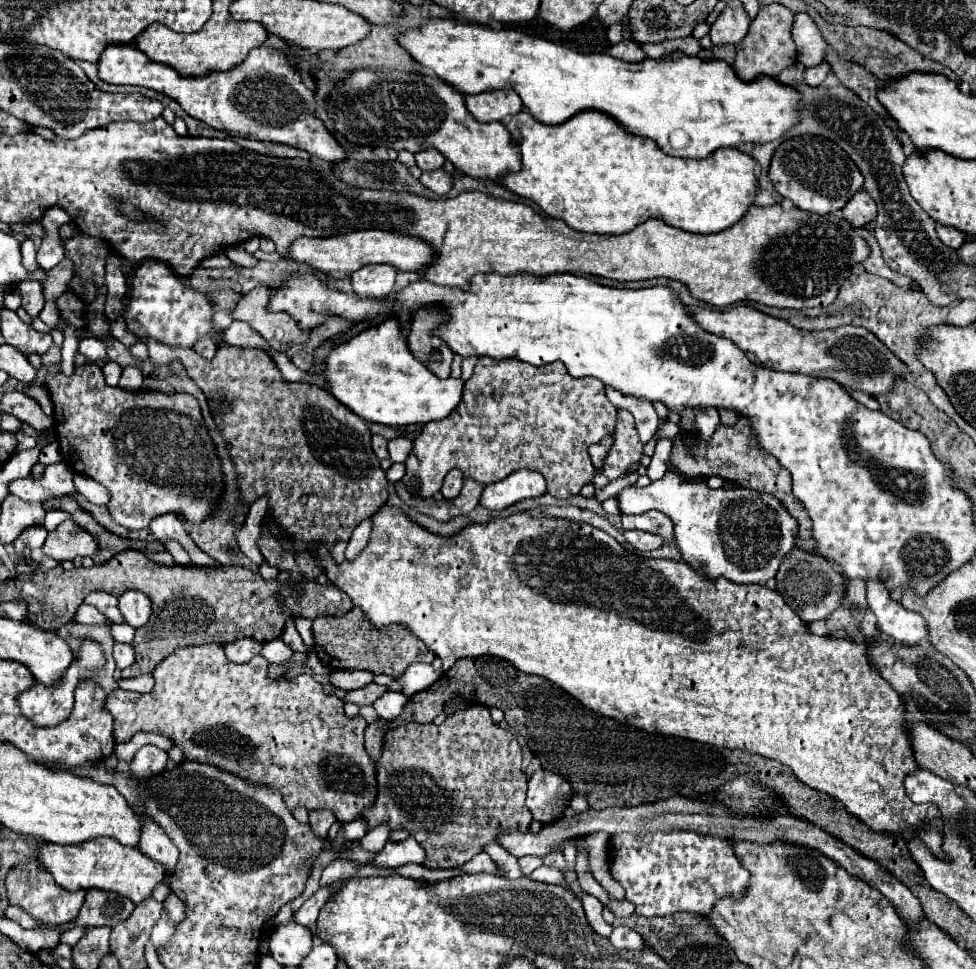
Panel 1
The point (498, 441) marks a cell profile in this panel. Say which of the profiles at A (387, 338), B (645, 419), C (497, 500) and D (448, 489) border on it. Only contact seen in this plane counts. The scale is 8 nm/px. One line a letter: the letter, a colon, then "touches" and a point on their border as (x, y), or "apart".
A: touches (450, 411)
B: touches (608, 399)
C: touches (519, 470)
D: touches (447, 473)

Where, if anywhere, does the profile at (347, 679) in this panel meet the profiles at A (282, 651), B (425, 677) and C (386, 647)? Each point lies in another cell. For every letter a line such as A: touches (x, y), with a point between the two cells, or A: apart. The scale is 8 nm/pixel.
A: apart
B: apart
C: touches (354, 669)

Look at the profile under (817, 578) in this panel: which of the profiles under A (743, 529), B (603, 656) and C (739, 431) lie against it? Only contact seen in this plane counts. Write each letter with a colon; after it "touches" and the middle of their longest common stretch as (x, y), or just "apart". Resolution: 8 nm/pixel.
A: touches (783, 559)
B: touches (790, 607)
C: touches (805, 551)

